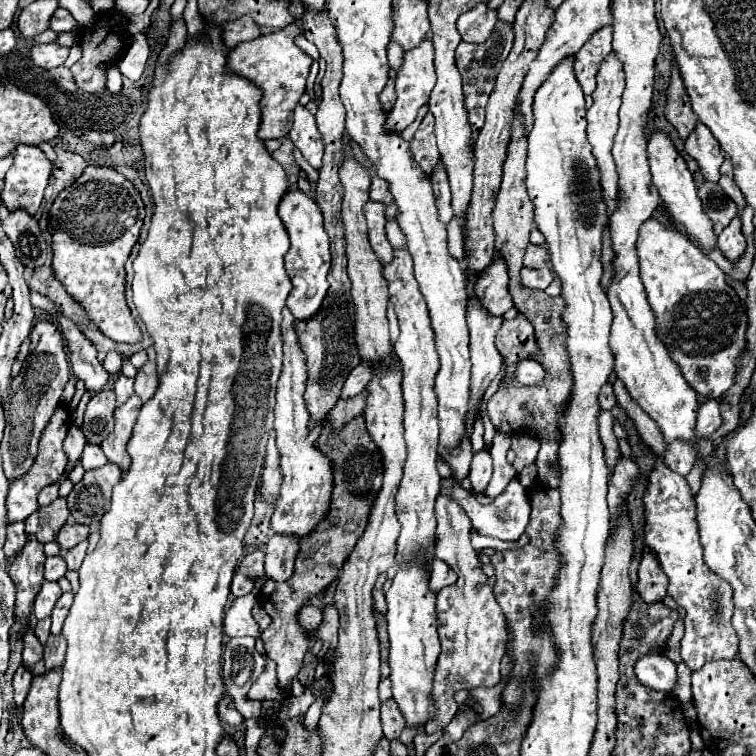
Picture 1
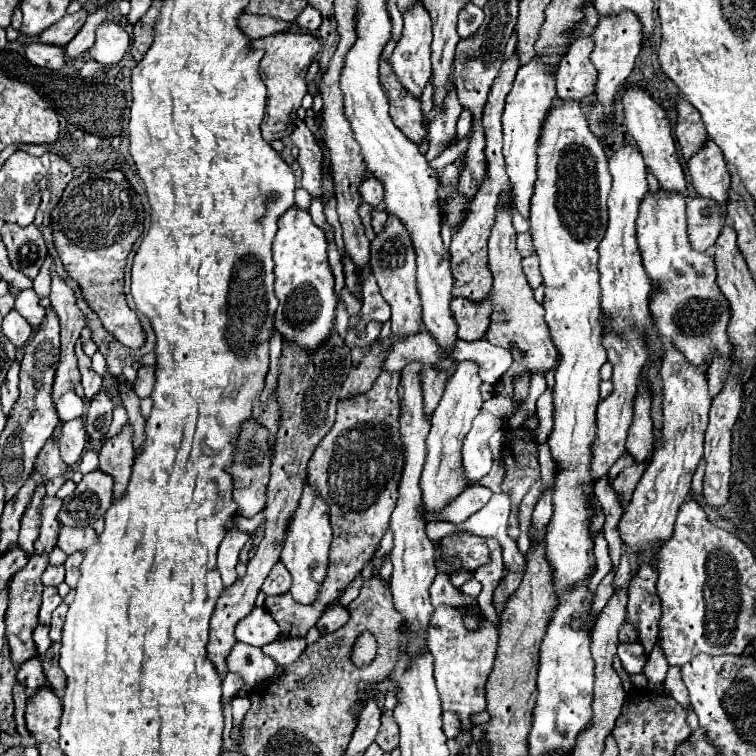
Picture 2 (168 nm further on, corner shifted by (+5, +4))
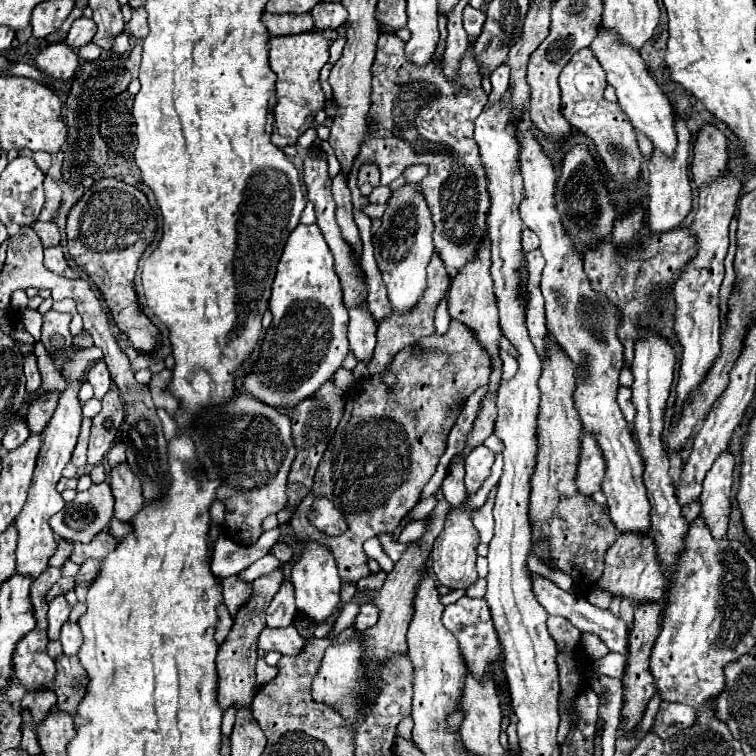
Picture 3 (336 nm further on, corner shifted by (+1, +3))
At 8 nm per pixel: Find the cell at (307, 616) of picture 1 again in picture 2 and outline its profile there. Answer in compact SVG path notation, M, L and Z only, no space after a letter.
M333 604L321 614L315 628L321 634L329 634L329 632L335 632L337 628L341 628L341 624L345 624L345 620L347 620L347 608L341 604Z

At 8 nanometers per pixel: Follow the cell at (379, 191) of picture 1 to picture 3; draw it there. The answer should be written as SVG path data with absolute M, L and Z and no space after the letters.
M379 185L375 187L371 193L369 193L369 203L387 203L387 199L391 197L391 189L385 187L385 185Z

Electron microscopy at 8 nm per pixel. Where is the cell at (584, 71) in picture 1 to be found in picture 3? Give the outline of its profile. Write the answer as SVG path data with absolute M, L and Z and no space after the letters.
M587 47L581 49L565 65L565 69L559 75L559 87L561 87L563 117L571 123L571 127L581 131L595 143L595 151L599 153L601 161L605 163L605 169L611 175L611 179L617 183L617 189L623 191L623 189L637 185L645 157L641 155L641 151L637 147L637 135L635 135L633 125L629 123L629 117L623 113L619 103L609 103L603 97L603 91L607 87L605 71L593 57L591 49L587 49Z

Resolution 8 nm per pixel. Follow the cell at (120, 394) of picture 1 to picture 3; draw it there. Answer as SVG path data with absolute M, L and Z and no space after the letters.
M117 443L117 445L109 451L107 461L109 461L109 465L111 465L111 467L117 467L117 465L125 463L125 447L123 447L121 443Z

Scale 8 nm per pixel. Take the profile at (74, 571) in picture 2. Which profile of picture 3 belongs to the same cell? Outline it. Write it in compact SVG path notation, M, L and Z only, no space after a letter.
M85 561L85 565L81 565L79 575L75 577L75 581L77 581L77 585L75 585L75 593L77 593L77 597L79 597L81 603L85 603L87 589L89 589L91 583L97 579L99 569L101 569L101 565L99 565L97 561Z

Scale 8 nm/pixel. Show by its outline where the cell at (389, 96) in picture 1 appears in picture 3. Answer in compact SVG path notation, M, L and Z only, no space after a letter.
M381 31L371 73L373 91L369 121L373 129L365 131L347 183L351 192L354 220L363 243L361 265L365 269L369 285L367 307L373 319L381 321L391 313L391 305L387 299L385 283L373 257L371 220L365 213L360 212L369 201L366 196L362 196L357 186L359 165L365 161L377 163L383 185L389 185L395 177L399 177L407 165L423 163L429 167L429 173L423 177L423 193L433 213L433 241L449 275L455 277L461 267L477 259L477 249L487 229L487 179L477 143L473 139L473 121L487 105L487 93L481 87L481 65L473 55L473 41L461 57L461 65L457 69L455 79L449 81L443 75L443 59L433 57L427 65L419 67L407 59L403 41L395 33Z

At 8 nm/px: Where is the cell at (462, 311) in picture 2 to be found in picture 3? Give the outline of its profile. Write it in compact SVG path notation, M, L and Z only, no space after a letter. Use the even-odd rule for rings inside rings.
M451 321L447 335L421 337L415 345L441 353L415 359L409 345L387 367L397 375L393 387L383 385L383 373L379 373L357 381L345 393L345 413L315 473L313 491L301 501L291 519L297 539L309 537L333 553L343 583L369 575L363 543L383 531L395 531L401 519L417 505L423 487L445 453L447 435L465 399L489 383L489 361L485 361L485 353L477 349L477 341L473 341L473 333L465 325ZM315 495L327 495L345 513L349 529L343 535L329 537L309 525L305 511Z

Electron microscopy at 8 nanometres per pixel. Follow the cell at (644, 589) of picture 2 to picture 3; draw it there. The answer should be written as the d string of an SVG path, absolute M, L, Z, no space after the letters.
M639 605L635 607L635 627L629 635L629 653L627 653L627 667L623 675L623 709L621 709L621 719L623 719L623 735L631 735L637 725L641 723L641 717L647 709L647 703L655 695L653 691L653 675L649 671L649 657L651 649L655 645L655 639L659 635L659 619L661 619L661 605Z

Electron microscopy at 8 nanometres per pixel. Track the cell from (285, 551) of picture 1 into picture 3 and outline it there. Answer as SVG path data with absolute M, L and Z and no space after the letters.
M285 581L267 609L267 627L289 627L293 623L295 613L297 607L295 607L293 587L289 581Z

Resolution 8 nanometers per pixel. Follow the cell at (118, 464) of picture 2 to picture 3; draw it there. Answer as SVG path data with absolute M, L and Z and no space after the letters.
M123 463L111 471L109 485L115 497L115 519L119 519L121 523L131 523L143 507L141 483L137 481L129 465Z

